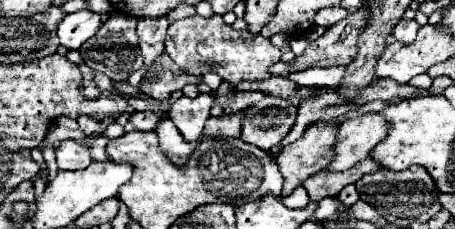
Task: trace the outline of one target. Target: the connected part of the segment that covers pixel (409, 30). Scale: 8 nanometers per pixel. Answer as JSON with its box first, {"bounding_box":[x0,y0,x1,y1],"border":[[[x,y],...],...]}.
{"bounding_box":[393,19,415,43],"border":[[[401,19],[401,21],[393,27],[393,37],[395,37],[397,41],[403,41],[403,43],[415,41],[415,21]]]}

